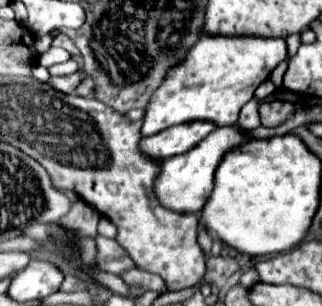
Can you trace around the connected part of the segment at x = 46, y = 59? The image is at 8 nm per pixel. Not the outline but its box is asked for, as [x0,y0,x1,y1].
[39,46,71,68]

